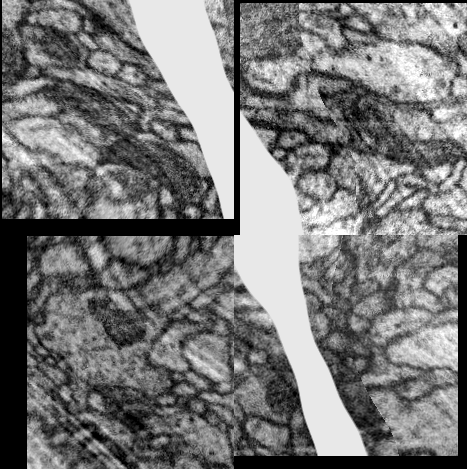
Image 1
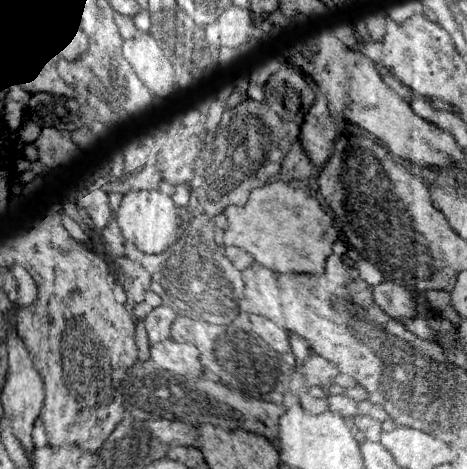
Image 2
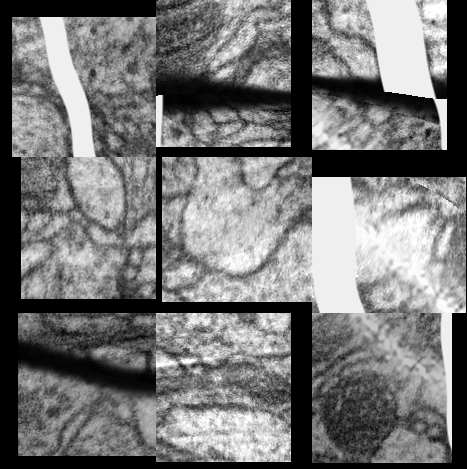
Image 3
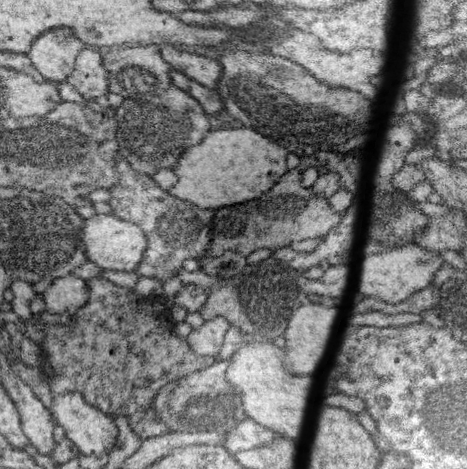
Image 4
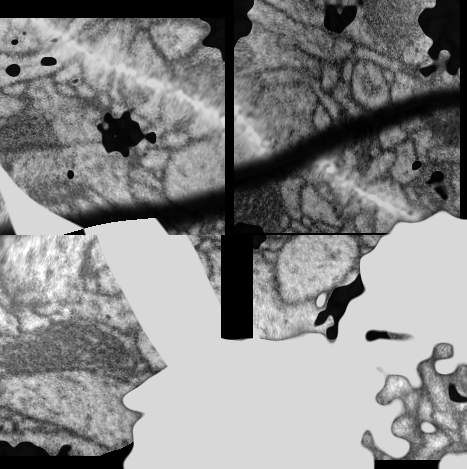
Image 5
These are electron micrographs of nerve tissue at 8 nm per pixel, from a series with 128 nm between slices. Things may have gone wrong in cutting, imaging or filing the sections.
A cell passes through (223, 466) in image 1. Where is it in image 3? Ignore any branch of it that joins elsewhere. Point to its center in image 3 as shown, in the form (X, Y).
(195, 318)

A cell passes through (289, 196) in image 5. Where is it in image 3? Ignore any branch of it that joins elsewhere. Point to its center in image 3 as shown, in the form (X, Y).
(407, 395)

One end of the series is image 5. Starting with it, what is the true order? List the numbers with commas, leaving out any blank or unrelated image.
5, 3, 4, 2, 1

